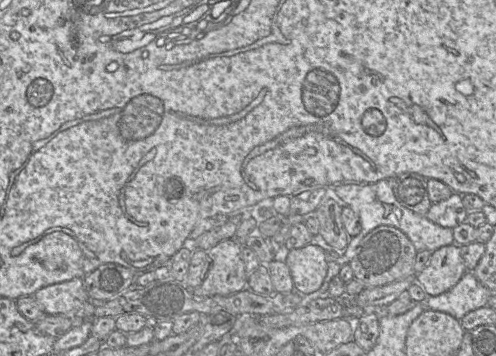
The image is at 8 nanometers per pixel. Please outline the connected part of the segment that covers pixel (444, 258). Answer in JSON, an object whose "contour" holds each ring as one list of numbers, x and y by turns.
{"contour":[[453,243,432,252,428,264,416,275,416,280,428,296,435,296,455,286,466,271,460,246]]}

